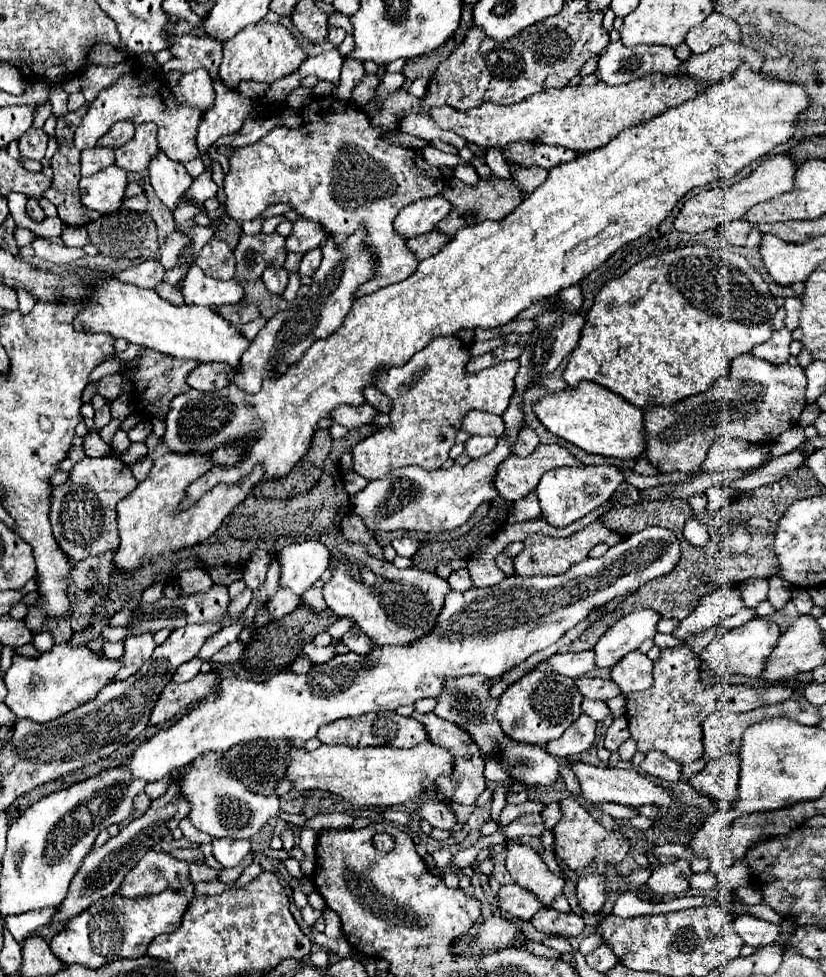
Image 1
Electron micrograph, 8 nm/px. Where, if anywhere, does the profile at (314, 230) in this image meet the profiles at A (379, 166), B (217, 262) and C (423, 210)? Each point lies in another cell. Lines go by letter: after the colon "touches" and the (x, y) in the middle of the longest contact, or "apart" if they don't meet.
A: touches (317, 222)
B: apart
C: apart

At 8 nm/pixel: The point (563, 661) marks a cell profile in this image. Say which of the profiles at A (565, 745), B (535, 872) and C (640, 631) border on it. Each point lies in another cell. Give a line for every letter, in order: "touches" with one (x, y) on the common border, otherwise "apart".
A: apart
B: apart
C: touches (595, 658)

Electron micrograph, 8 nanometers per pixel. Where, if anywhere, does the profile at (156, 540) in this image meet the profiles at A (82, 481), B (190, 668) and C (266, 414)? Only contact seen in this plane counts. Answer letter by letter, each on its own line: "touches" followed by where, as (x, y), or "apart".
A: touches (117, 514)
B: apart
C: touches (211, 467)

